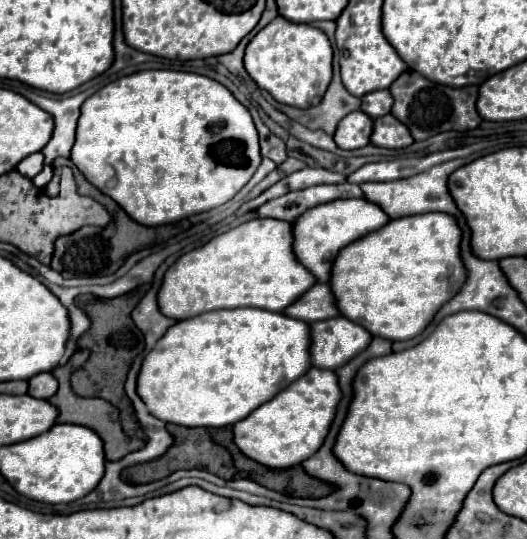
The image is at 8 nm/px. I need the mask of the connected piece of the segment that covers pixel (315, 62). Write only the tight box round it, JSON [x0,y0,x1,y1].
[245,17,333,109]

